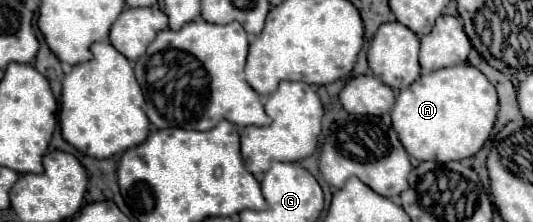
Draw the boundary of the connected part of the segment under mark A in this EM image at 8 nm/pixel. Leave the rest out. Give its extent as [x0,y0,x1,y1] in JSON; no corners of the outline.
[390,65,498,163]

